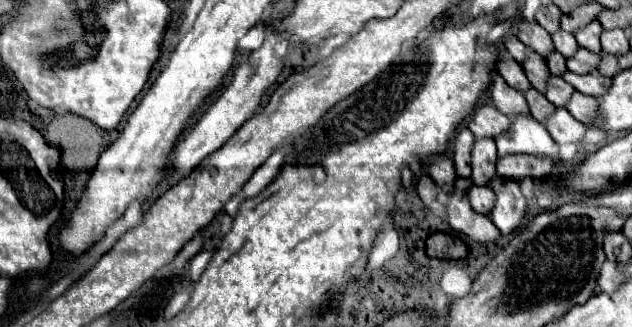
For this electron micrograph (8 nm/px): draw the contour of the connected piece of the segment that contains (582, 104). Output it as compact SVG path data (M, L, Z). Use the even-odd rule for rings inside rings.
M573 92L565 108L571 112L573 118L577 118L583 124L589 124L589 120L593 120L595 110L597 110L597 98L585 96L581 92Z

